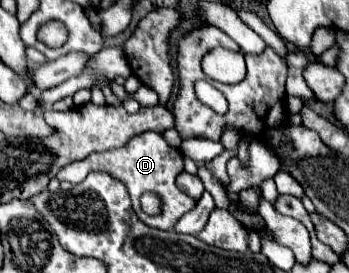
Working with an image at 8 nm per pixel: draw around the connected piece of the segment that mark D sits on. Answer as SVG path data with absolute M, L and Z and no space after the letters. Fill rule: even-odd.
M147 133L147 135L139 135L139 139L131 139L131 143L127 147L110 149L104 152L92 153L89 157L85 157L83 161L75 161L71 165L67 165L63 171L59 171L57 179L59 181L69 181L69 183L81 183L91 171L107 171L111 175L115 175L119 181L125 183L135 213L139 215L139 219L143 219L143 223L147 223L149 227L155 229L173 229L175 223L181 219L181 215L185 215L187 211L191 211L195 207L195 201L191 197L187 197L177 185L175 185L175 175L179 175L184 169L184 163L181 153L171 147L163 135L159 133ZM143 193L155 193L161 197L163 205L161 205L161 213L159 215L147 215L141 209L141 195Z

